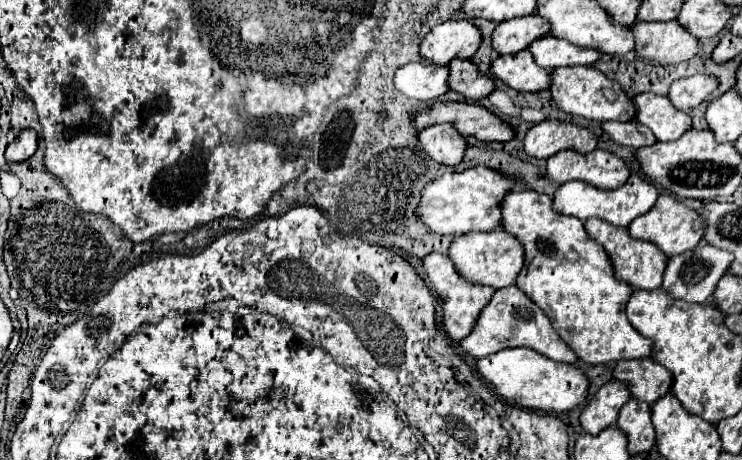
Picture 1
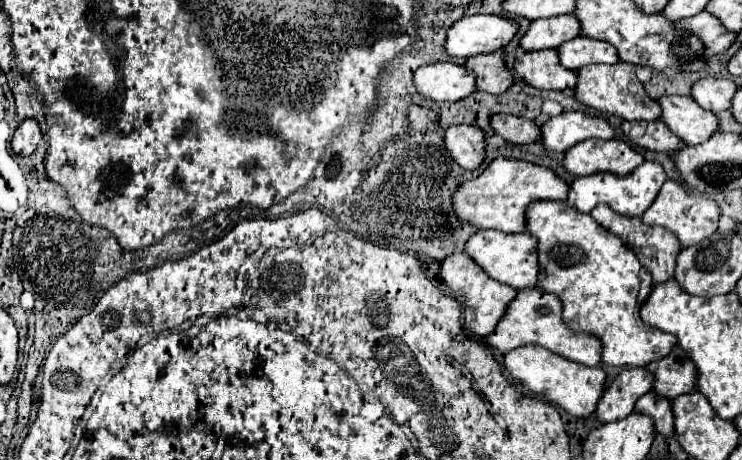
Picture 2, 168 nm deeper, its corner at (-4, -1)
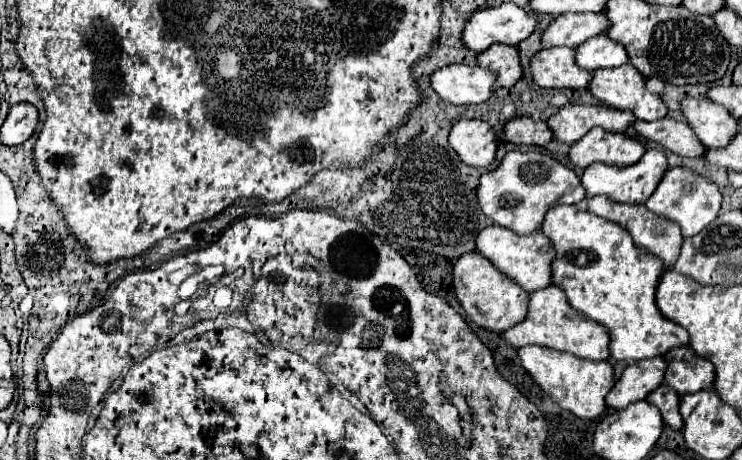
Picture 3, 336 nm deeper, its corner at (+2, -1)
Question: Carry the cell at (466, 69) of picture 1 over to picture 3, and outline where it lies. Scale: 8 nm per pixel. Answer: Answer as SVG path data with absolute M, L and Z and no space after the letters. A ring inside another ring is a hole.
M496 43L478 57L478 65L498 73L498 87L512 87L522 77L520 49Z

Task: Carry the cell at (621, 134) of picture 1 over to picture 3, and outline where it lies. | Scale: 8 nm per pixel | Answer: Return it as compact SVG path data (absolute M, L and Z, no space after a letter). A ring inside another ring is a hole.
M670 117L646 123L646 121L636 121L634 129L650 141L656 141L660 147L680 155L680 157L702 157L706 153L706 147L698 143L694 137L694 131L686 121L676 121Z

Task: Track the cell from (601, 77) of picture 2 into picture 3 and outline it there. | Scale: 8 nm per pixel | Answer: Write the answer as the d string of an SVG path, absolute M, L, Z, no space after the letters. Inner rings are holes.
M626 63L622 67L614 67L614 69L598 69L598 71L594 71L594 79L590 83L590 91L602 103L606 103L610 107L616 107L616 109L628 109L642 121L656 121L656 119L662 119L668 113L668 107L660 99L660 95L658 93L650 93L646 89L646 79L630 63Z

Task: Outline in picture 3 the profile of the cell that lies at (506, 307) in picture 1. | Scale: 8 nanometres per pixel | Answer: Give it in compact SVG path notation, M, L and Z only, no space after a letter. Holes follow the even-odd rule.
M550 285L546 289L534 291L530 295L530 309L526 321L514 325L510 331L504 333L504 339L514 347L524 345L542 345L558 351L568 351L580 359L592 359L592 361L604 361L610 357L610 335L606 333L604 325L598 325L596 321L590 321L582 313L570 307L566 293L562 293L560 287Z

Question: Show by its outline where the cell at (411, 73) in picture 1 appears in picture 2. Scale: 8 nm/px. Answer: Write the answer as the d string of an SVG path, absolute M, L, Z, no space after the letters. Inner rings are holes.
M456 63L422 65L414 73L416 91L434 101L460 101L476 91L474 73Z

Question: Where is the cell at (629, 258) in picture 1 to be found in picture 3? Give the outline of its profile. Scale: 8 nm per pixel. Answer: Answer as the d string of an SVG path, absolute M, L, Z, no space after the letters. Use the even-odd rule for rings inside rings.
M608 197L588 199L588 211L592 211L594 215L598 215L602 219L622 225L626 231L630 231L630 235L638 247L650 249L650 253L654 253L656 257L660 257L664 261L666 269L674 267L678 253L680 253L680 245L684 241L682 233L678 233L678 225L670 225L670 221L662 221L662 217L654 217L654 213L650 213L646 209L646 205L618 205L616 201L610 201Z

